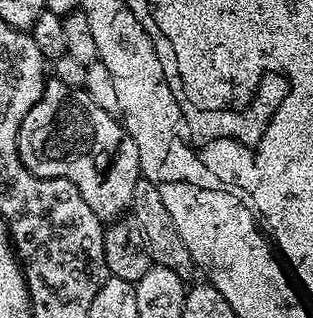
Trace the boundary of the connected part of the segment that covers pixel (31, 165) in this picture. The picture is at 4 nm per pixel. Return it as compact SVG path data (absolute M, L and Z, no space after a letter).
M55 78L45 83L38 102L22 118L16 135L20 161L35 176L61 176L78 186L78 194L101 221L111 222L129 207L134 182L142 178L138 146L113 113L102 110L83 87L75 88Z

